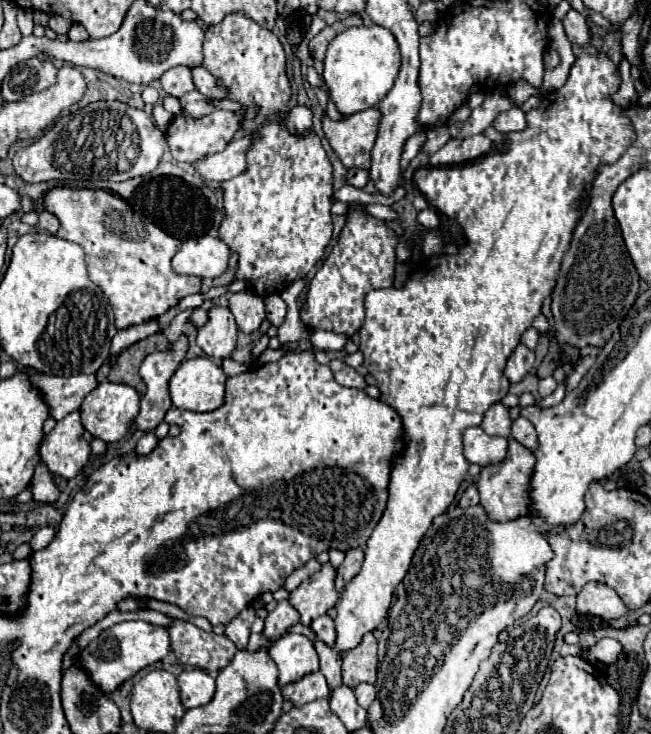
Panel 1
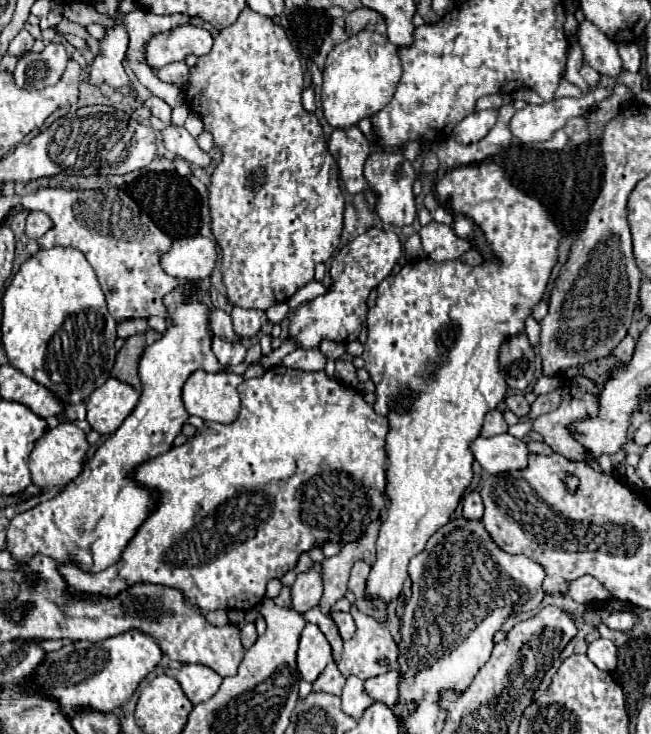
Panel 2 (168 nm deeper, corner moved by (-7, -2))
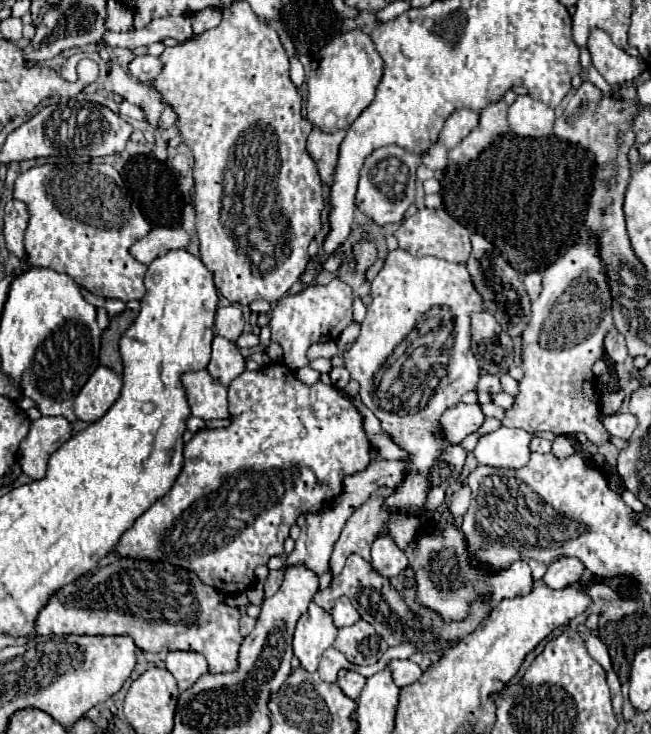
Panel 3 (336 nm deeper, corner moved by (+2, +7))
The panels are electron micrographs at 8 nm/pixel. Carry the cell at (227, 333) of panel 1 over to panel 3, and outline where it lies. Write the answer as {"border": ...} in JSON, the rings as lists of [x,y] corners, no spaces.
{"border":[[[216,335],[212,341],[212,359],[208,363],[208,373],[224,387],[228,387],[230,381],[238,377],[244,369],[246,359],[242,357],[240,349],[232,341]]]}

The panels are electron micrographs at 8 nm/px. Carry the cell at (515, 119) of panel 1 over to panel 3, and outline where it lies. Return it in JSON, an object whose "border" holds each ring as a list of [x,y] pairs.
{"border":[[[518,95],[508,109],[508,121],[520,137],[546,137],[554,127],[554,109],[530,95]]]}

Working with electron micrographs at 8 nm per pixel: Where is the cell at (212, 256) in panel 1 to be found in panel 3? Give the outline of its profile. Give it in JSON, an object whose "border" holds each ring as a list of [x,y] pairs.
{"border":[[[154,227],[130,247],[130,253],[136,261],[148,265],[154,257],[160,257],[170,249],[184,249],[186,245],[188,233],[182,227]]]}

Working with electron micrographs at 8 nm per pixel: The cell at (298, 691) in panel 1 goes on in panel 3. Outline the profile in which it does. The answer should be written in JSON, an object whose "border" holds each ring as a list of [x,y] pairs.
{"border":[[[330,647],[324,651],[324,655],[320,657],[320,665],[318,665],[318,673],[322,677],[322,681],[336,681],[336,675],[340,669],[352,669],[354,665],[350,661],[346,661],[346,657],[336,649]]]}

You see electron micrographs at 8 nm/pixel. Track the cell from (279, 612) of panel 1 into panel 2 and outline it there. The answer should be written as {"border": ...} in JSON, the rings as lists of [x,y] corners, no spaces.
{"border":[[[315,564],[309,572],[299,574],[295,584],[291,586],[291,610],[299,610],[299,614],[305,614],[307,610],[315,608],[319,604],[319,598],[323,594],[323,582],[319,574],[321,564]]]}

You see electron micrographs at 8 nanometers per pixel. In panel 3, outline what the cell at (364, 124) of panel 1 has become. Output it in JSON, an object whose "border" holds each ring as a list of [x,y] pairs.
{"border":[[[314,127],[312,133],[308,135],[306,151],[310,153],[310,157],[316,163],[322,185],[332,183],[334,167],[338,163],[338,147],[340,147],[344,135],[346,135],[344,129],[336,131],[336,133],[322,133],[318,127]]]}

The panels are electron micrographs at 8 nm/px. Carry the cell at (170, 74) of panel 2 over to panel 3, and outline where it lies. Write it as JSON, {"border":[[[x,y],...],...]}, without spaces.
{"border":[[[140,55],[140,57],[134,57],[130,63],[128,63],[128,73],[132,77],[136,77],[138,81],[148,81],[148,79],[154,79],[158,73],[162,71],[162,63],[158,57],[152,57],[152,55]]]}

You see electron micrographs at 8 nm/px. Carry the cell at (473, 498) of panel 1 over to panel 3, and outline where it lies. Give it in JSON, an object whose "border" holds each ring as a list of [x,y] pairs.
{"border":[[[464,485],[460,491],[456,491],[452,497],[450,497],[450,503],[448,503],[448,509],[452,511],[452,515],[456,519],[462,519],[462,515],[466,513],[470,505],[470,487]]]}

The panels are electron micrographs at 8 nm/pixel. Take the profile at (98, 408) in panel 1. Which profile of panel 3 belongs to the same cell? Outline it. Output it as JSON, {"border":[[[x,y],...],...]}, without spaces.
{"border":[[[98,367],[78,397],[74,399],[74,415],[80,421],[94,423],[104,417],[104,413],[114,405],[122,391],[122,379],[108,367]]]}

